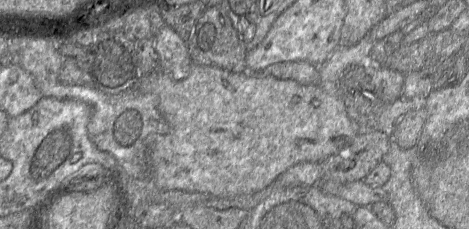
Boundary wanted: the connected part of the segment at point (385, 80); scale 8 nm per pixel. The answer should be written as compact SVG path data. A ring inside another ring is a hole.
M371 53L366 61L352 65L364 66L367 74L373 79L378 96L386 103L392 103L401 97L405 74L377 63L371 58Z

